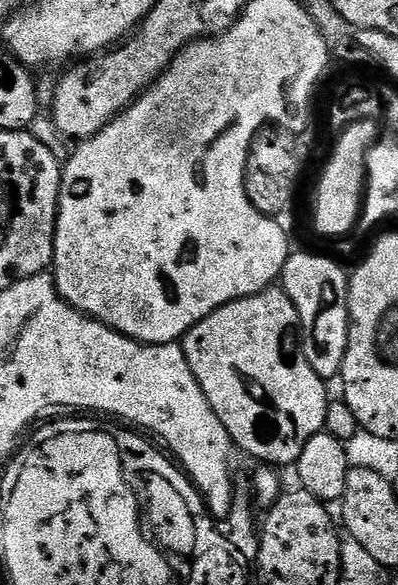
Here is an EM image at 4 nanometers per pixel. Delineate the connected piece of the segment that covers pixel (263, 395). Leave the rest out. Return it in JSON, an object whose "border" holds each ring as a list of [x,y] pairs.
{"border":[[[271,286],[255,296],[233,300],[208,314],[180,343],[192,374],[196,374],[196,382],[200,382],[200,390],[204,390],[212,410],[216,410],[216,418],[224,422],[224,430],[228,430],[235,445],[266,466],[297,465],[304,446],[326,427],[328,384],[312,370],[302,353],[298,311],[288,294],[281,287]]]}

